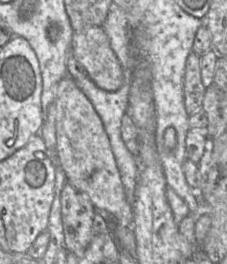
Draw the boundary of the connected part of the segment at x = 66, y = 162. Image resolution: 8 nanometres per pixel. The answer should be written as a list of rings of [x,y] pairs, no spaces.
[[[70,76],[58,83],[48,114],[54,117],[56,152],[67,183],[85,194],[97,212],[111,214],[119,224],[131,224],[132,204],[126,197],[103,123],[91,102]]]

